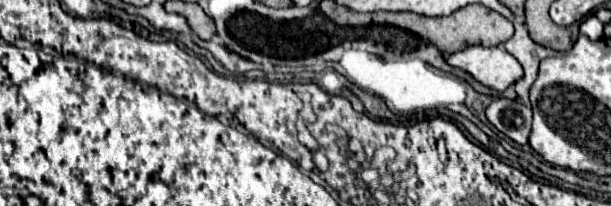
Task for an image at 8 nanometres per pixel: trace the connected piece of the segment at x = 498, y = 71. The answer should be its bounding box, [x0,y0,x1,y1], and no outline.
[447,46,523,92]

